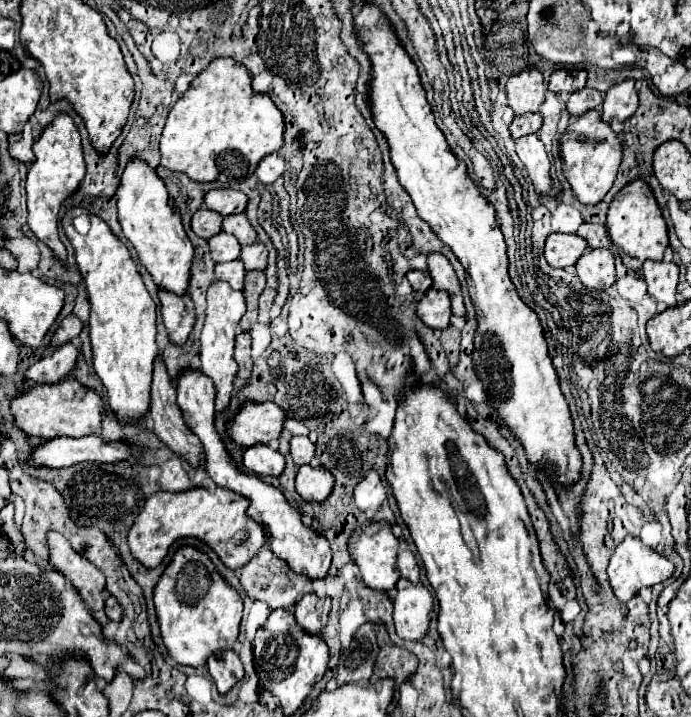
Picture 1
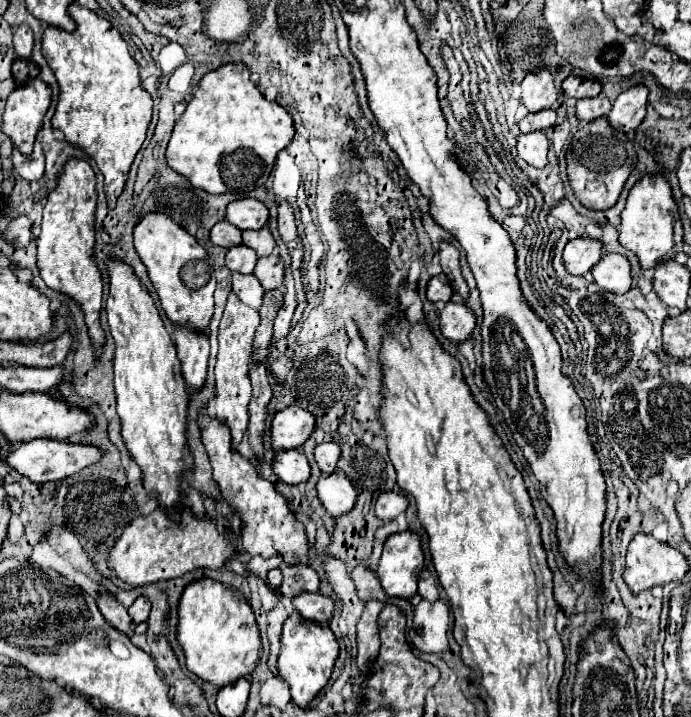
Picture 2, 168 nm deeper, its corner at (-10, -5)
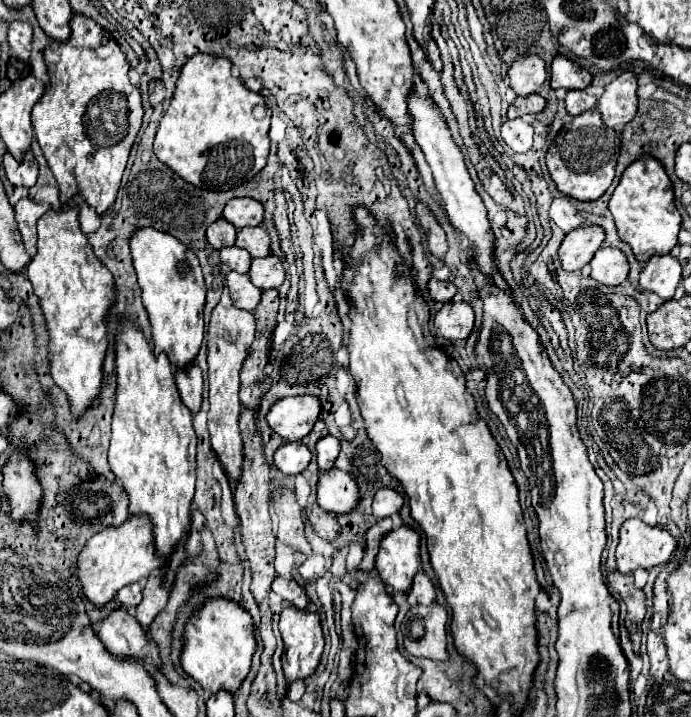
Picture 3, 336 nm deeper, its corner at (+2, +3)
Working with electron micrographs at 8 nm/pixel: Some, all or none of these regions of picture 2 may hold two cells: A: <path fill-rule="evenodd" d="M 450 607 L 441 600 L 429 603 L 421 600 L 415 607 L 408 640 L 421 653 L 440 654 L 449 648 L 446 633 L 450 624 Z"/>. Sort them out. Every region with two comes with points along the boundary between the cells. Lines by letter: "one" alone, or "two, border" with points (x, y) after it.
A: one

